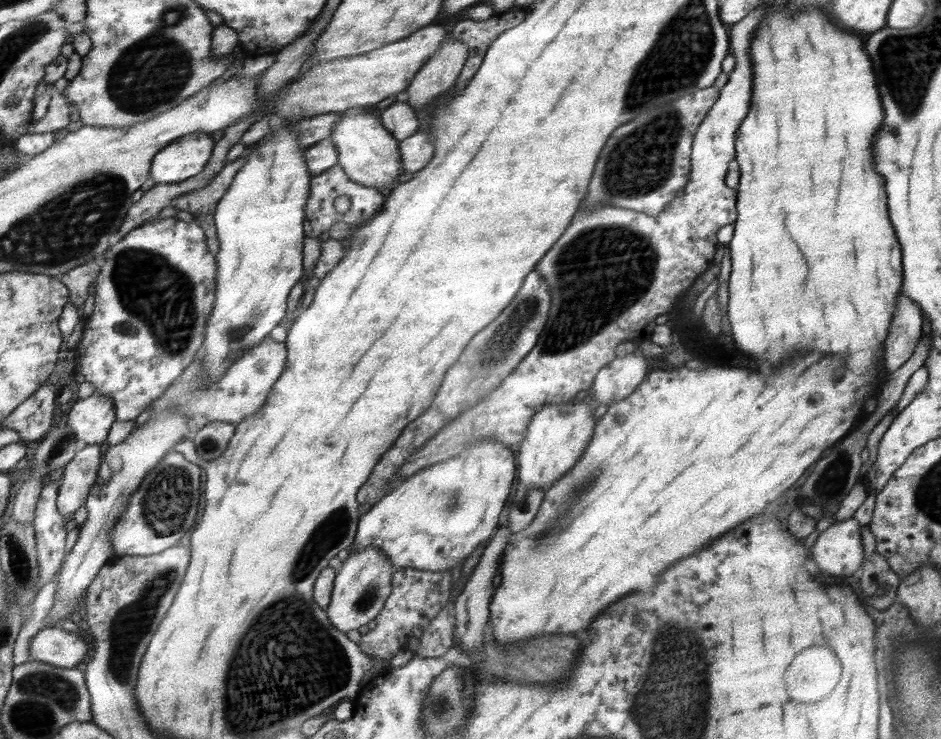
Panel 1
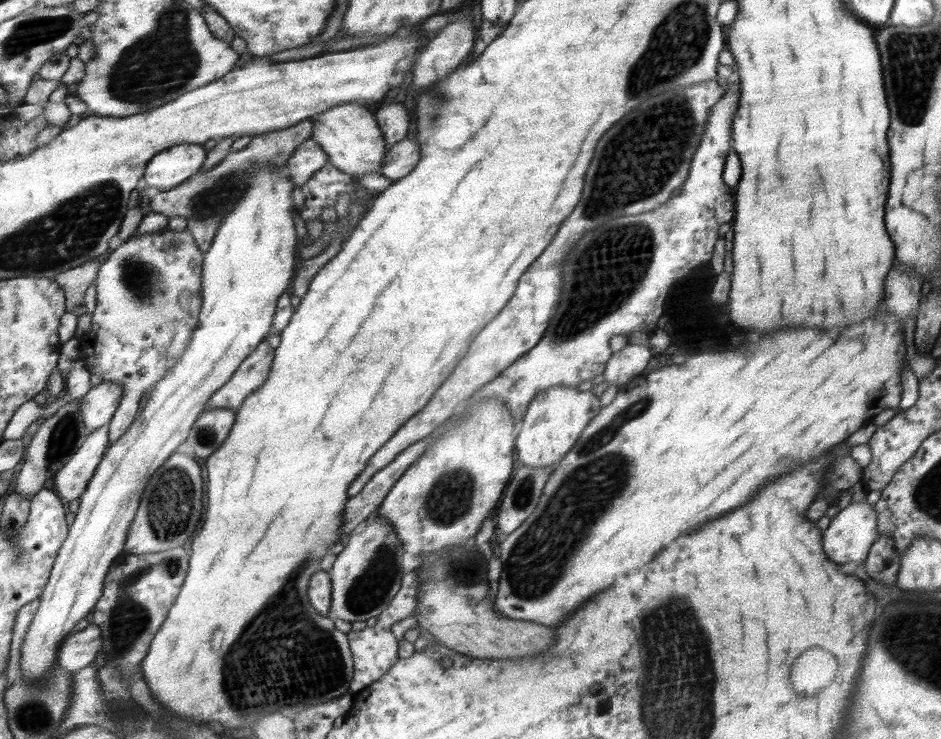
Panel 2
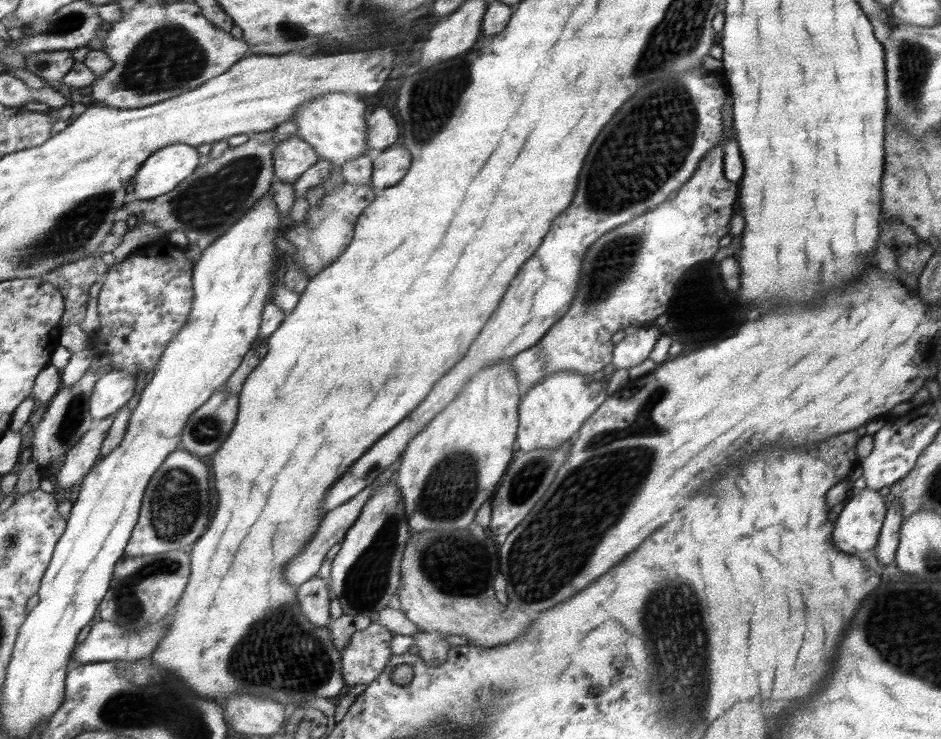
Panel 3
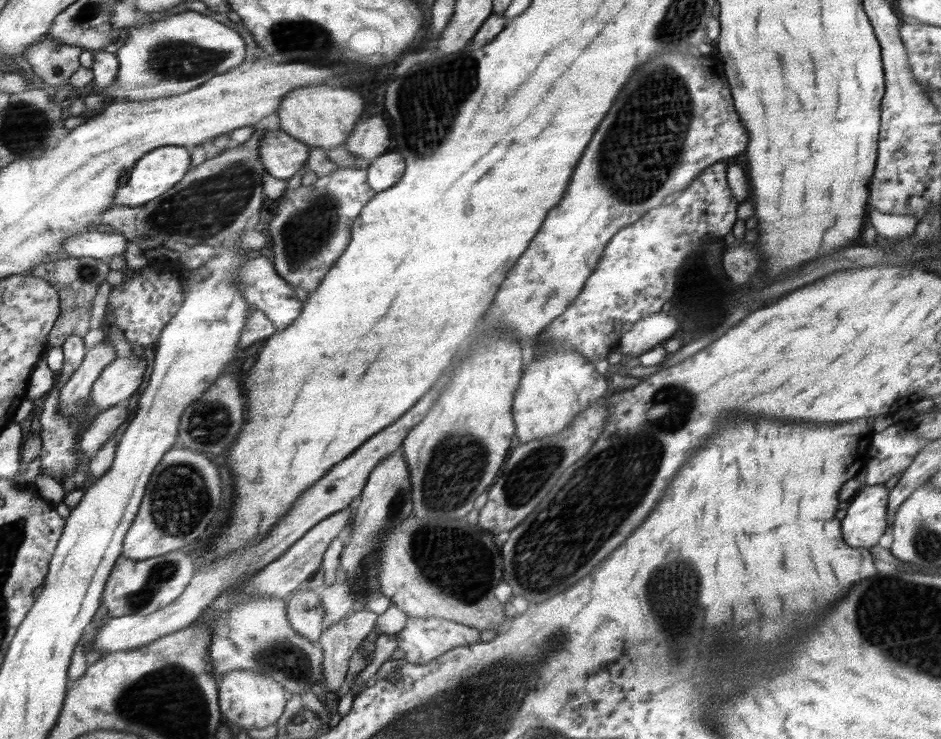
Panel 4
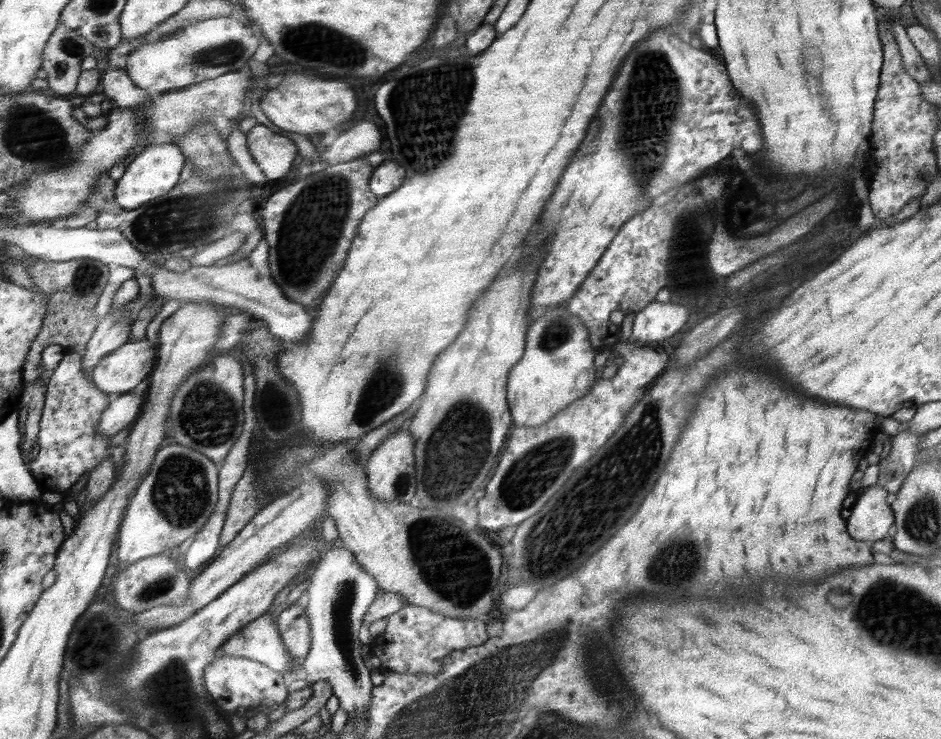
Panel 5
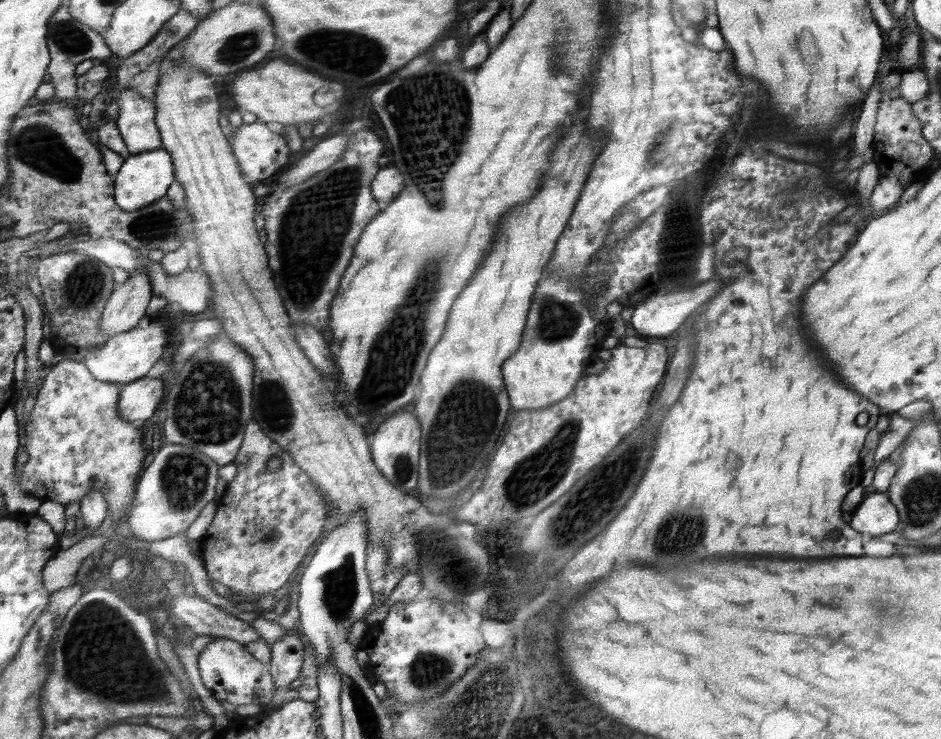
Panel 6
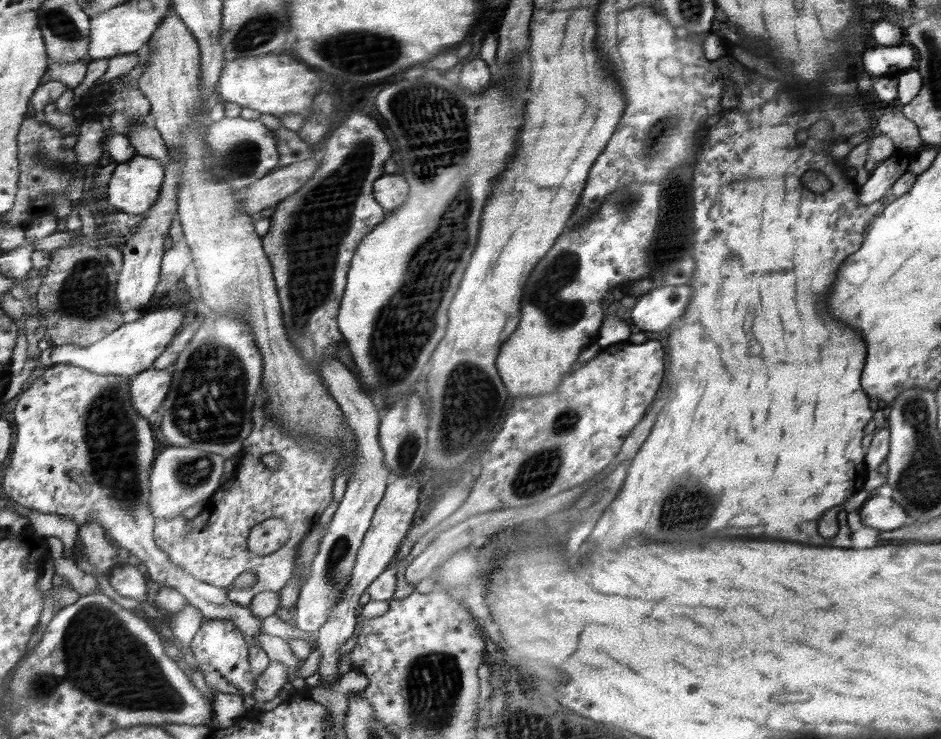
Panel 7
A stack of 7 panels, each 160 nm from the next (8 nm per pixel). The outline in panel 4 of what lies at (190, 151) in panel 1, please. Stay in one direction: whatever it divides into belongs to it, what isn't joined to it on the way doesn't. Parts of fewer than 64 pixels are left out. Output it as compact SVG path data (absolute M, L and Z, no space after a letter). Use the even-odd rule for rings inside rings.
M166 145L159 146L158 149L152 150L145 154L136 163L135 169L131 170L131 177L124 187L116 191L115 200L112 206L142 206L162 196L167 190L178 185L184 177L187 176L190 168L190 154L184 146Z

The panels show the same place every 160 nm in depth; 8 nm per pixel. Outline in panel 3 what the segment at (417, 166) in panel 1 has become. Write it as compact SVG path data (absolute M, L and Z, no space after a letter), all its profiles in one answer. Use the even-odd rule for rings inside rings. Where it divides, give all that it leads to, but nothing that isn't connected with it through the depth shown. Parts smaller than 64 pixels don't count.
M397 144L390 149L373 155L373 173L371 187L376 192L382 192L398 184L411 168L411 151L404 145Z

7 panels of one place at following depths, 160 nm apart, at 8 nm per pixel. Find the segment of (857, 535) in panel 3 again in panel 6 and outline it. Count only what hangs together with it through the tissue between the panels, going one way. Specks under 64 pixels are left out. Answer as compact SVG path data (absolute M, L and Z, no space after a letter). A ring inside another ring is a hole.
M869 491L854 512L852 527L856 526L856 530L860 530L862 534L886 534L900 524L897 507L885 493Z

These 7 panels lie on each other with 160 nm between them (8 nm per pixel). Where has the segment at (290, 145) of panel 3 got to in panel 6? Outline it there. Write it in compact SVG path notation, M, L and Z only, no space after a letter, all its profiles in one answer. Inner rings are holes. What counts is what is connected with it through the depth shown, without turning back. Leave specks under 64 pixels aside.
M257 120L254 124L241 124L228 134L239 167L251 180L266 180L278 175L288 164L288 146L282 134L270 132L266 123Z

